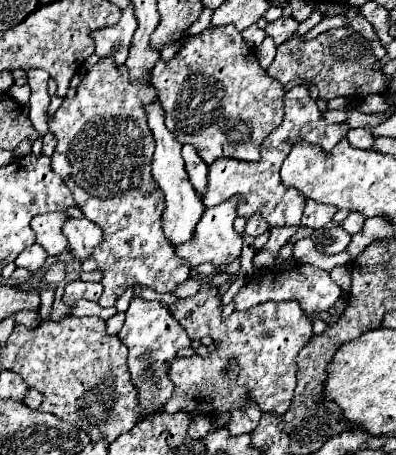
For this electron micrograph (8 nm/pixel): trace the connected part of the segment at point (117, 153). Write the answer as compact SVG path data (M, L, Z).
M100 59L80 81L74 99L66 99L54 117L48 121L50 131L56 135L58 145L52 155L52 169L70 187L82 213L94 221L104 231L104 241L96 247L94 259L104 275L104 293L100 297L100 307L114 307L118 297L134 285L154 289L158 293L170 293L174 287L190 277L190 263L182 261L166 235L162 233L162 191L154 185L152 177L152 153L154 139L148 129L146 105L154 101L156 89L152 85L130 83L126 77L126 67L118 67L114 59Z

